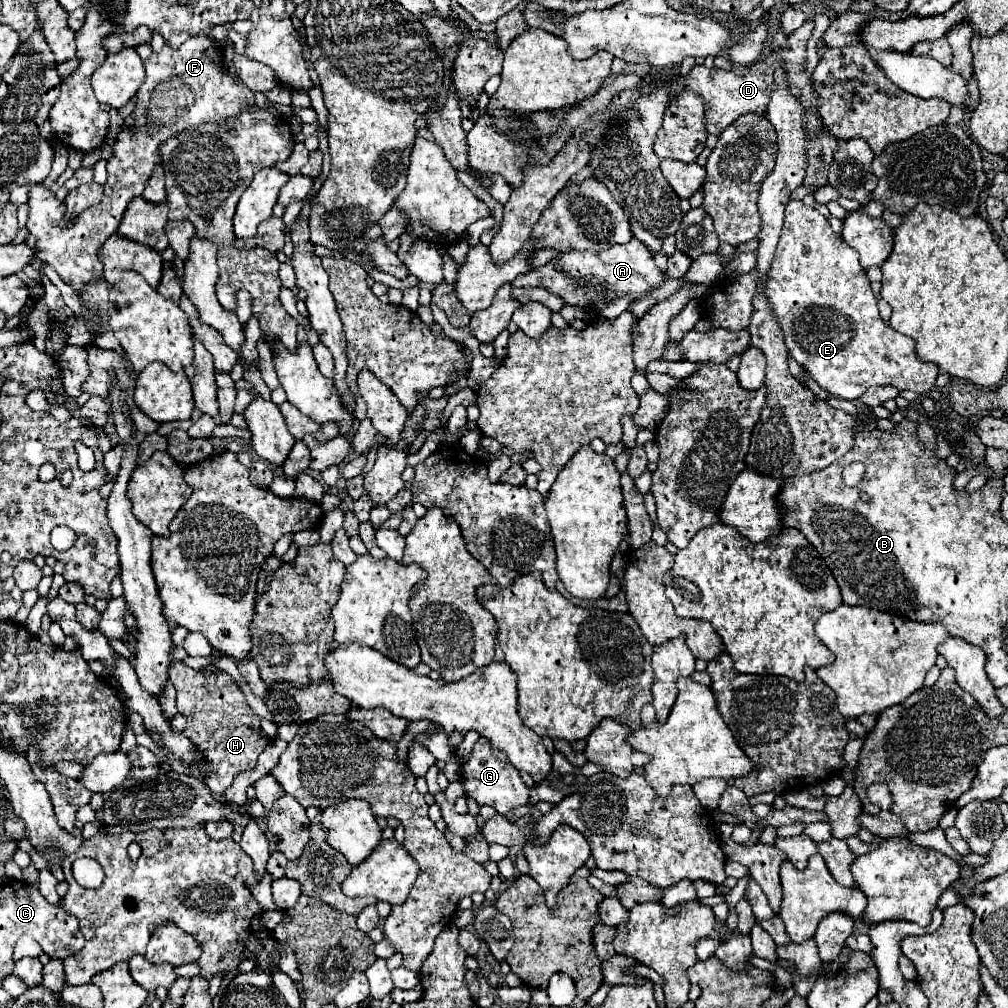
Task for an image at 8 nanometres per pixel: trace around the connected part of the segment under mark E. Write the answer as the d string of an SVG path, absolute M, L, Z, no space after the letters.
M790 201L786 205L784 227L772 265L768 279L764 281L764 295L784 333L790 357L796 359L822 389L848 401L858 399L872 385L892 385L898 391L910 389L920 395L934 389L934 381L940 371L936 365L924 363L916 357L916 343L910 337L894 331L890 325L884 325L876 297L870 289L870 279L858 261L858 251L846 245L846 241L832 231L824 215L806 207L802 201Z

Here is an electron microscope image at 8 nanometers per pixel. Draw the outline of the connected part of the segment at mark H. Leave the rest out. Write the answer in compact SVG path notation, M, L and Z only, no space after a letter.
M172 661L170 681L176 689L178 713L186 717L184 735L196 749L202 749L202 757L210 761L210 773L204 781L214 795L222 795L242 771L254 769L258 755L270 743L270 737L260 729L260 717L250 709L244 693L228 673L210 669L192 669L182 661Z

